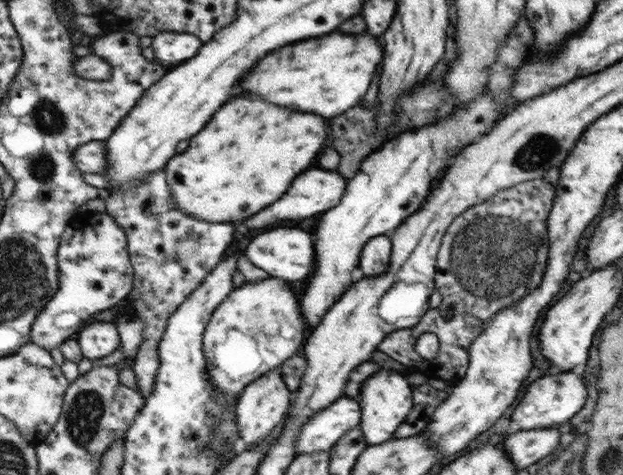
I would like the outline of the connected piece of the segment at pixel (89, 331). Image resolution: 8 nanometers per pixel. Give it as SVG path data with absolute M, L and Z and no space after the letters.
M91 321L78 337L84 354L92 361L113 355L121 342L118 325L113 321Z

